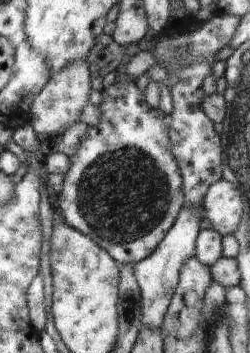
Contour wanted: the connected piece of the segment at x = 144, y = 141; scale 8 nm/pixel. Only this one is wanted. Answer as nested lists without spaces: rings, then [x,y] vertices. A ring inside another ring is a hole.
[[[112,77],[105,83],[104,89],[101,94],[103,96],[100,107],[100,121],[96,127],[88,127],[86,135],[82,137],[80,145],[76,145],[76,153],[70,157],[69,171],[64,174],[62,179],[62,189],[58,191],[58,201],[55,204],[61,217],[65,223],[70,227],[76,229],[85,235],[90,241],[94,241],[96,245],[99,245],[102,249],[105,249],[114,261],[119,266],[128,265],[128,263],[136,263],[146,259],[151,253],[154,253],[158,244],[164,239],[168,230],[174,225],[178,213],[184,206],[184,193],[182,191],[182,176],[178,165],[176,165],[175,157],[172,153],[172,145],[169,139],[169,129],[164,121],[165,114],[158,108],[151,108],[146,103],[144,93],[136,85],[136,81],[127,77]]]

